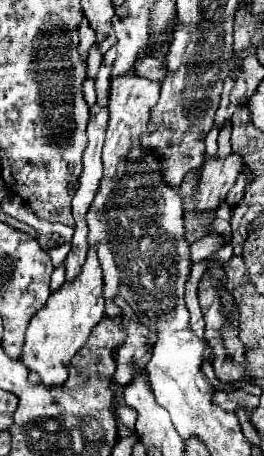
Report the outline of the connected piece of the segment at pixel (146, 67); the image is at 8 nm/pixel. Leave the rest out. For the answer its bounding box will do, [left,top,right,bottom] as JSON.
[136,57,166,81]

